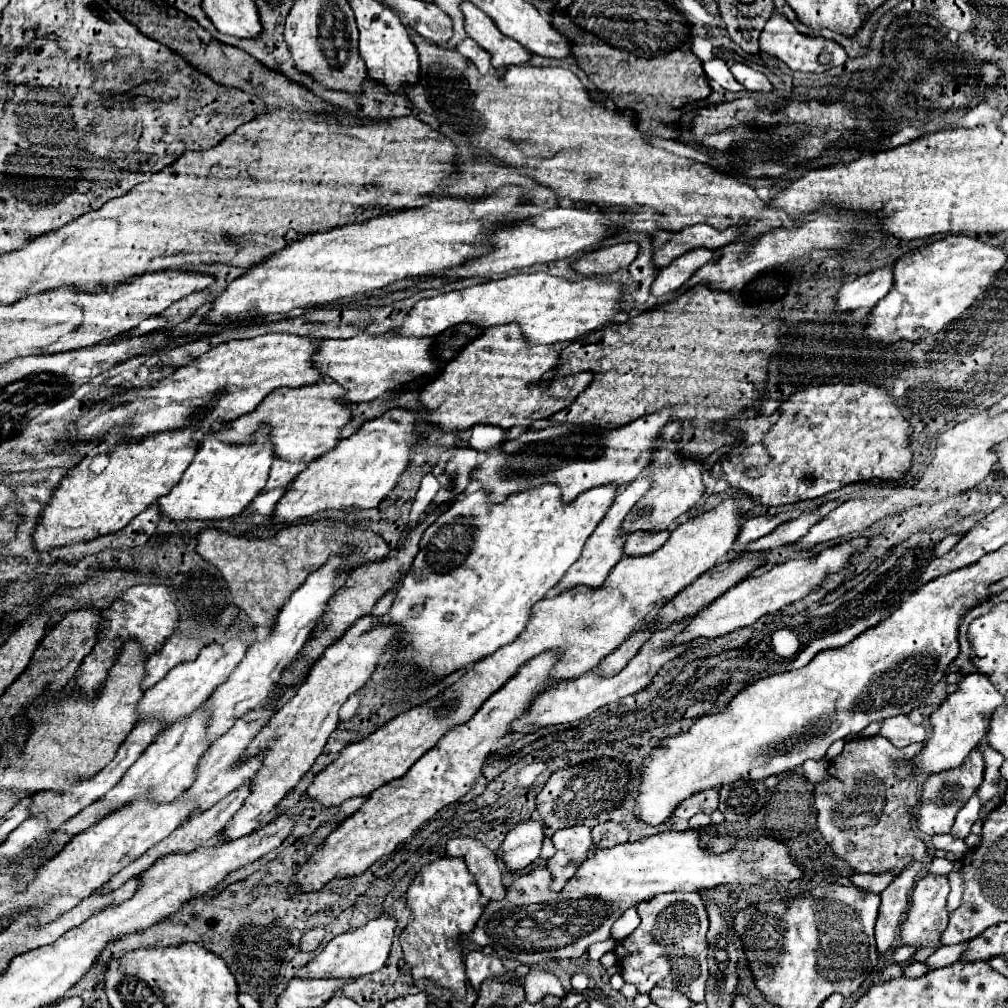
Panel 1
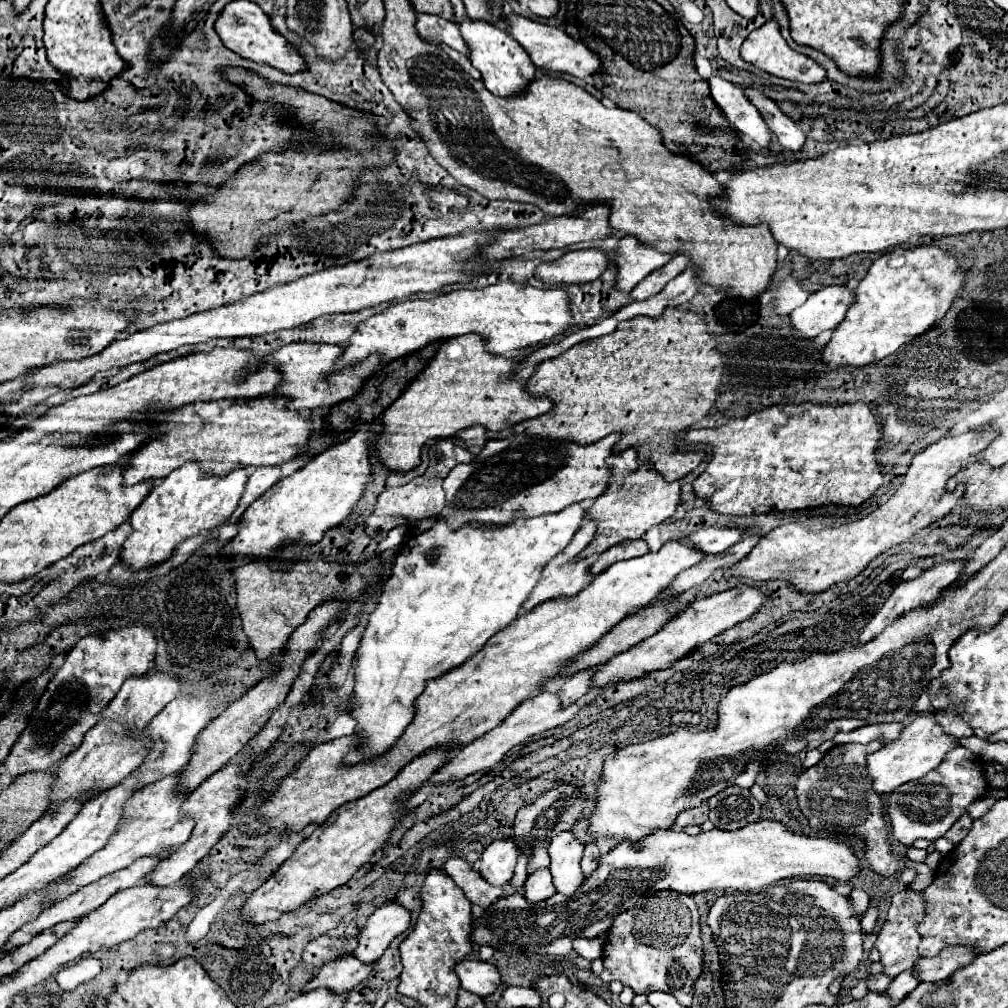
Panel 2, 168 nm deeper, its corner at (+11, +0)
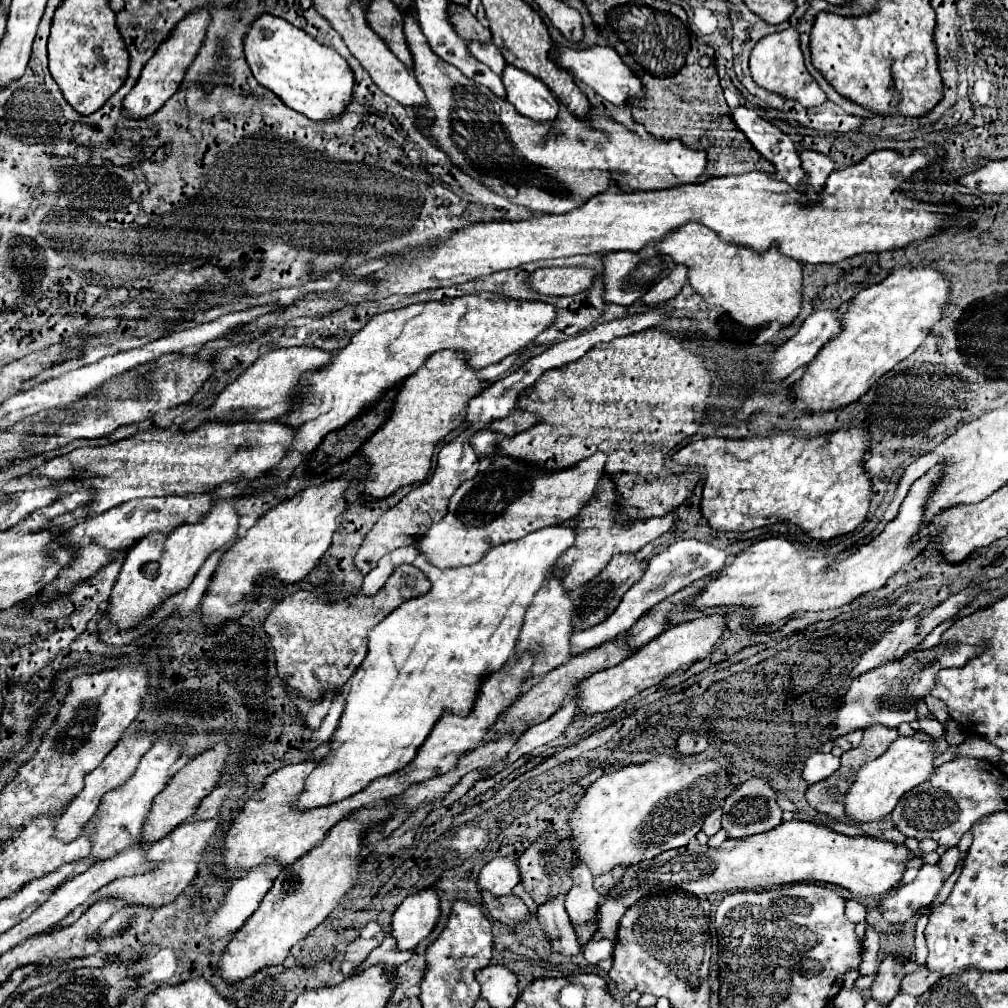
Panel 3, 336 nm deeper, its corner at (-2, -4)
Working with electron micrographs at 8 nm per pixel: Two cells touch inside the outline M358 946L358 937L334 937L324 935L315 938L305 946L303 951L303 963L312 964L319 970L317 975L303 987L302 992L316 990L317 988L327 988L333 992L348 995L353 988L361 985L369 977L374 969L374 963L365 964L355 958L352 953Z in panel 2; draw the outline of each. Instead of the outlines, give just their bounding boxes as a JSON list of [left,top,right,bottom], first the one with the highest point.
[[303,935,358,969],[302,955,374,995]]

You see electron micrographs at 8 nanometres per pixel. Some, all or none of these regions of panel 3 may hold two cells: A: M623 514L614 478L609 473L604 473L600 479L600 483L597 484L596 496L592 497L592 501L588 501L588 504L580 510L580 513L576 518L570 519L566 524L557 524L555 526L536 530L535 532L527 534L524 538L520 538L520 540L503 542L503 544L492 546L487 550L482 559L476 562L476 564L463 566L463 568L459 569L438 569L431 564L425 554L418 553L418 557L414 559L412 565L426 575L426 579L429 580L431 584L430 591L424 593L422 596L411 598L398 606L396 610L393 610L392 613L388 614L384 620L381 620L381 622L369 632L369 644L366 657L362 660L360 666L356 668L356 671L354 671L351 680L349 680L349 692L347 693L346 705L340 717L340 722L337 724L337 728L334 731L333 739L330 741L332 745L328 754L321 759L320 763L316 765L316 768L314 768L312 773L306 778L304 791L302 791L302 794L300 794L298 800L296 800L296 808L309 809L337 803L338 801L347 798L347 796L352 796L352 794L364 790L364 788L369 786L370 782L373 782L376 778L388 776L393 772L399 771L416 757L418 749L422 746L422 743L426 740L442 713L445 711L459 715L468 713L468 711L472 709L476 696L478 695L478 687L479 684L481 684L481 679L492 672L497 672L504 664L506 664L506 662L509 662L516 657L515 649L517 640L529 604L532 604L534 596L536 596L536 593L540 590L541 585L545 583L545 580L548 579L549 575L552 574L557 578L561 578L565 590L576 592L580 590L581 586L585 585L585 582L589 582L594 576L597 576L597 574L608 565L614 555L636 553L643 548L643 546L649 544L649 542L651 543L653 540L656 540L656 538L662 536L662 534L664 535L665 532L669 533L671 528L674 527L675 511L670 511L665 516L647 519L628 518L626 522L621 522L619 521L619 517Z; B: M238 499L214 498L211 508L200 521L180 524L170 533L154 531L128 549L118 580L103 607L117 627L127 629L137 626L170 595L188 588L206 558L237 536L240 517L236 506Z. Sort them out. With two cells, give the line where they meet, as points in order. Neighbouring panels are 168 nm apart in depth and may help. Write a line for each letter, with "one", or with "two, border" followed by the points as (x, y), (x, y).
A: two, border (566, 524), (575, 528), (575, 540), (556, 561), (552, 568), (552, 573)
B: one

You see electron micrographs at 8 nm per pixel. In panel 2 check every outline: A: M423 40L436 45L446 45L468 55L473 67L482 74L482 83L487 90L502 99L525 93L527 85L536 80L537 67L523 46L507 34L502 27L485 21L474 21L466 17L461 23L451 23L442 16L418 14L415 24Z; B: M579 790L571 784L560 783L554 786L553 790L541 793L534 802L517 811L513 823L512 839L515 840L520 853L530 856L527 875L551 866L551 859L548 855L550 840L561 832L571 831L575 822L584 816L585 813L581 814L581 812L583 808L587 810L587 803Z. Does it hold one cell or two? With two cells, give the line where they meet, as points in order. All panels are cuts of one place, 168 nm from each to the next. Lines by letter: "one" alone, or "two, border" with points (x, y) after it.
A: two, border (458, 23), (460, 34), (469, 49), (468, 55)
B: one

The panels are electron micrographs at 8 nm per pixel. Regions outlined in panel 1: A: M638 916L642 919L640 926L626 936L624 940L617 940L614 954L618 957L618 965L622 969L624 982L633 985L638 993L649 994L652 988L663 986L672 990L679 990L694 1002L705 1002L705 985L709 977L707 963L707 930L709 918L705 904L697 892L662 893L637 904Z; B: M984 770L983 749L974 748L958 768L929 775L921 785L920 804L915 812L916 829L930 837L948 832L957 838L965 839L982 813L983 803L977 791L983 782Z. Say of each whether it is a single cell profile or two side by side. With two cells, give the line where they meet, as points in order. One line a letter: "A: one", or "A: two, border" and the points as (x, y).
A: one
B: two, border (976, 793), (957, 810), (949, 830), (950, 832)

